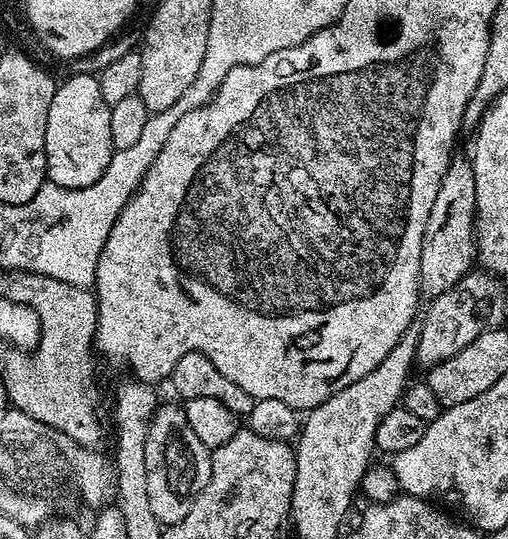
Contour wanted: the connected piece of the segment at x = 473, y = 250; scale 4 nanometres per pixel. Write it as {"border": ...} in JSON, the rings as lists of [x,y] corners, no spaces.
{"border":[[[452,158],[445,177],[439,186],[437,201],[433,201],[431,216],[427,222],[427,238],[423,240],[421,253],[421,287],[424,292],[432,291],[432,296],[439,296],[457,285],[466,275],[470,275],[477,263],[477,210],[475,203],[475,169],[470,158]]]}

